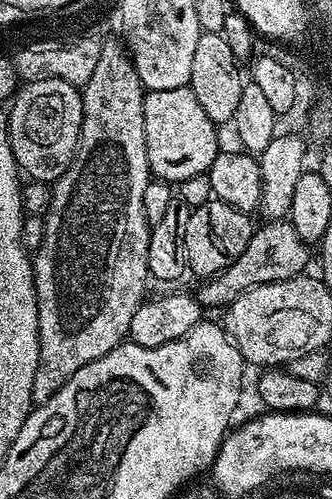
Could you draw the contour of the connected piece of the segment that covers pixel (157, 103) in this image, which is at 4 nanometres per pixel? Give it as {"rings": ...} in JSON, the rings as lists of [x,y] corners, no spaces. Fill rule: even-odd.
{"rings":[[[190,87],[150,91],[145,96],[143,121],[147,133],[147,161],[149,173],[154,180],[179,185],[196,175],[208,172],[219,150],[217,144],[218,124],[207,117],[199,97]]]}

